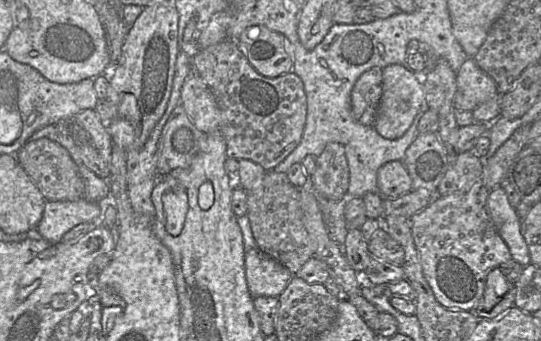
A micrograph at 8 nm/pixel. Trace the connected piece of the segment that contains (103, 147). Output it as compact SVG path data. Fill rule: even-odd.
M85 109L80 111L73 117L73 121L88 132L99 155L109 165L113 142L95 109Z

